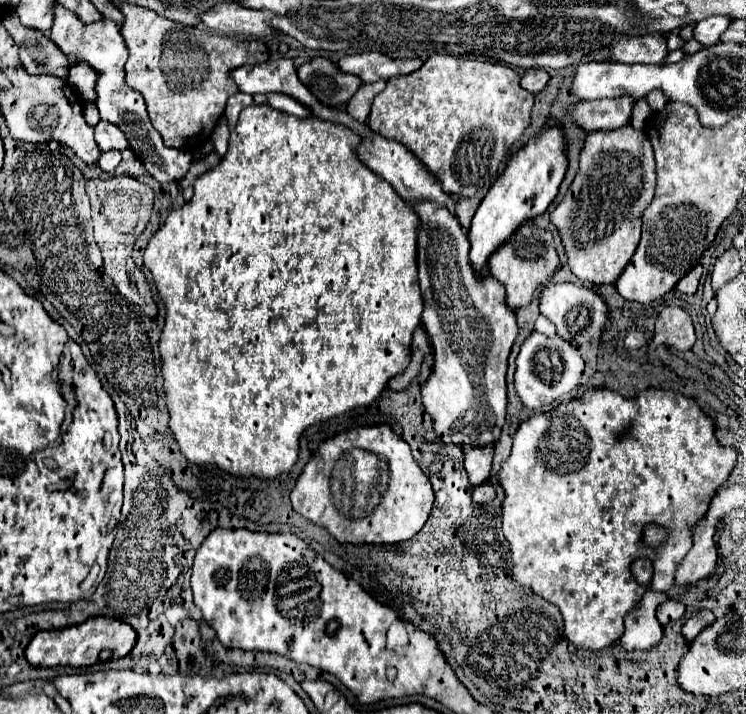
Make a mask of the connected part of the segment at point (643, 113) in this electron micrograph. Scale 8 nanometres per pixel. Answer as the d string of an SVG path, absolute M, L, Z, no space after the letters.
M640 99L636 105L634 105L634 111L632 111L632 127L636 127L636 129L644 129L644 125L646 125L646 121L650 119L650 115L652 115L652 109L650 109L650 105L646 103L646 99Z

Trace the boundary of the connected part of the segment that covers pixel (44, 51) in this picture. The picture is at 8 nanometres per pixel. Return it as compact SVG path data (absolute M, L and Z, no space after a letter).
M16 15L4 17L4 27L20 47L20 61L30 75L56 75L68 77L70 59L40 31L20 25Z

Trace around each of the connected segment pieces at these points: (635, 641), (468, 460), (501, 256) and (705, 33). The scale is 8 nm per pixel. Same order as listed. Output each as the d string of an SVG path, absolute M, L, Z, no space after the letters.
M646 589L636 609L626 615L626 631L620 637L624 649L650 649L662 639L662 625L656 621L656 607L664 601L664 593Z
M472 447L464 455L464 467L468 473L468 481L472 487L478 487L488 481L492 469L492 447Z
M524 223L516 233L504 241L488 259L488 273L498 279L506 289L506 305L512 309L524 307L532 301L536 289L546 283L558 269L558 253L554 249L552 235L538 229L534 223Z
M712 15L700 23L694 25L694 39L704 45L710 47L714 43L720 41L720 35L724 33L724 29L730 25L728 17L720 17L720 15Z

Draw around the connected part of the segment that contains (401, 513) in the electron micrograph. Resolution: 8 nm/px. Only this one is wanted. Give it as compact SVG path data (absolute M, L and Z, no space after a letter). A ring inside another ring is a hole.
M370 425L370 427L358 426L357 429L341 432L328 441L320 443L312 459L306 463L302 475L298 477L290 493L290 501L296 513L324 527L340 543L386 545L386 543L408 541L424 527L434 503L434 493L428 477L422 473L422 469L418 467L418 463L410 453L410 445L400 435L396 435L390 425ZM351 448L362 448L364 451L384 457L390 469L388 489L384 491L382 501L370 515L362 519L346 519L344 515L338 513L338 509L330 501L330 471L336 461ZM320 461L324 463L322 469L318 469Z

